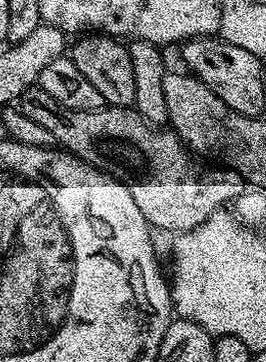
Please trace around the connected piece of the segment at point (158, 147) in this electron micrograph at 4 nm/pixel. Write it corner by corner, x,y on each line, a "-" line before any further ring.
39,88
22,92
18,109
49,130
57,147
117,178
134,196
134,204
138,204
149,226
157,231
185,234
235,202
246,190
244,178
236,170
200,171
200,162
173,129
154,128
135,109
105,105
101,110
71,110

